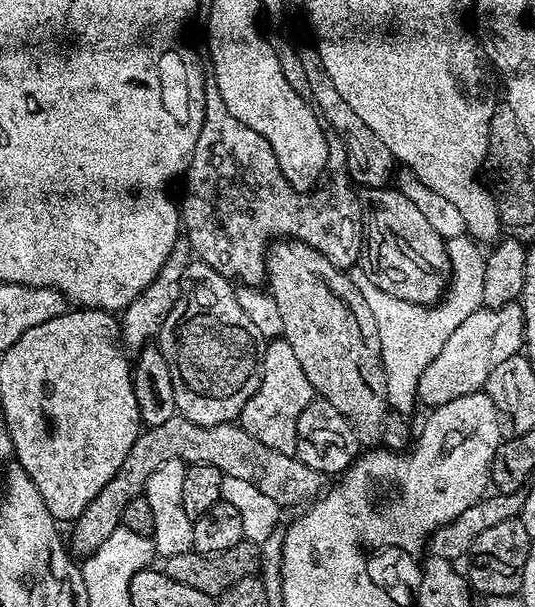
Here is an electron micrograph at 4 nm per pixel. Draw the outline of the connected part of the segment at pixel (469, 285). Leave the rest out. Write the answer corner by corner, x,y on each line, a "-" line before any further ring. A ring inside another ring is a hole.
467,235
447,238
446,248
448,257
452,260
452,280
446,296
435,305
415,305
382,291
363,268
353,268
350,273
354,287
362,291
362,299
370,303
374,323
378,323
389,406
395,412
405,415
411,414
411,409
418,405
418,383
422,379
422,373
426,371
426,367
430,367
430,363
434,363
434,358
438,351
442,351
446,339
450,339
451,333
484,305
482,283
485,254
476,250
479,249
477,242

